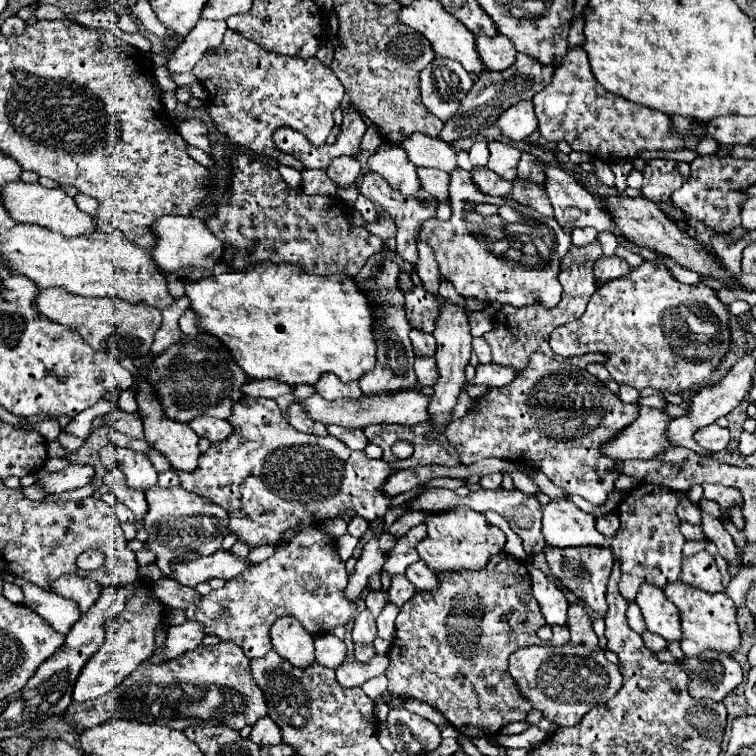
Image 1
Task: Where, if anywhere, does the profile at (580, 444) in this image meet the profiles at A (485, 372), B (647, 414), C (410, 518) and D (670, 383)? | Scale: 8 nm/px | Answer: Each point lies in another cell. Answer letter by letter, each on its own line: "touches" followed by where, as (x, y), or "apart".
A: touches (506, 384)
B: touches (615, 436)
C: apart
D: touches (559, 357)

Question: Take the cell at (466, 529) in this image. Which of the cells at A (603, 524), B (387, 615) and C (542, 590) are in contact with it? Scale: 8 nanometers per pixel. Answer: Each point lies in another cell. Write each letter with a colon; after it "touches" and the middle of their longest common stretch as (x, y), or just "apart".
A: apart
B: apart
C: apart

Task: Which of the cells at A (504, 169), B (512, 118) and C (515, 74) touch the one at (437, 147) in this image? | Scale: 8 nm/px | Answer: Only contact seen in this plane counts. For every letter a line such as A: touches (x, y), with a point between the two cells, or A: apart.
A: apart
B: apart
C: touches (445, 140)

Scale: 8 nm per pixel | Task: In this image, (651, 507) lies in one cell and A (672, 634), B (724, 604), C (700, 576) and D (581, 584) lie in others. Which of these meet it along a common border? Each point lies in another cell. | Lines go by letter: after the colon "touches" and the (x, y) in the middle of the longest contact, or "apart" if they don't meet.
A: touches (642, 584)
B: touches (671, 582)
C: touches (680, 568)
D: touches (611, 550)

